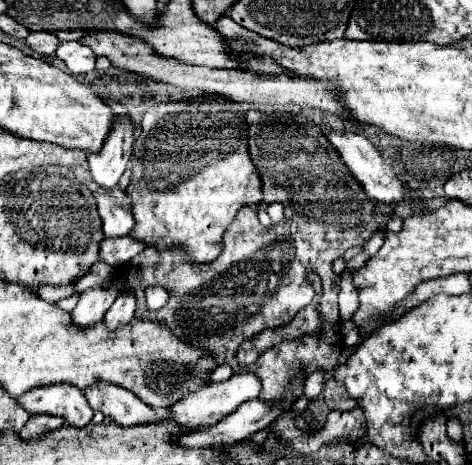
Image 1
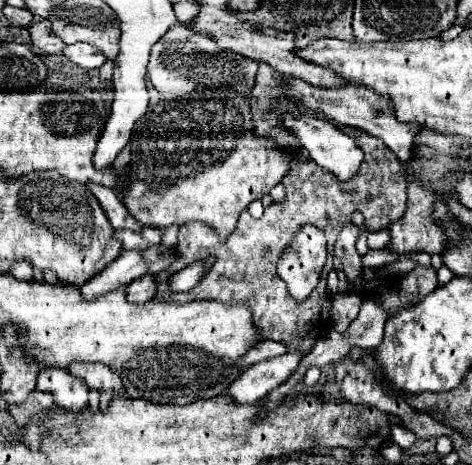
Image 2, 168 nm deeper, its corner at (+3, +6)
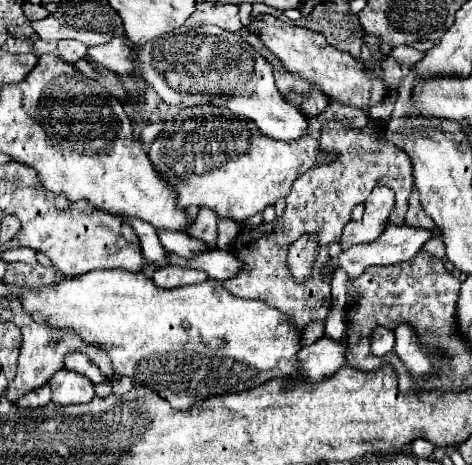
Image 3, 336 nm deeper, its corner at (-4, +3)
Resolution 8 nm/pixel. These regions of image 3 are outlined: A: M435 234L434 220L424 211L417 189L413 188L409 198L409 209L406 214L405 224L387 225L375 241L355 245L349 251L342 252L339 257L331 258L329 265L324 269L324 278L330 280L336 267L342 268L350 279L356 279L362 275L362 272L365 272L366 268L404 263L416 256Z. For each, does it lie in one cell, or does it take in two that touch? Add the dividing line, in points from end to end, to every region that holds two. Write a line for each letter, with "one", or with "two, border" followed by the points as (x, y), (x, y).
A: two, border (405, 224), (409, 227), (423, 228), (426, 231), (435, 231)

